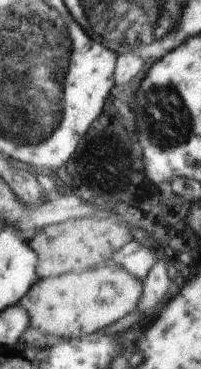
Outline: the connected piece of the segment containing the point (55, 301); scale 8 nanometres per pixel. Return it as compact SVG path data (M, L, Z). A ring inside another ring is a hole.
M109 264L72 275L60 275L58 279L42 278L19 304L31 315L32 327L61 339L82 337L100 332L110 323L137 311L143 297L143 283L128 270Z

